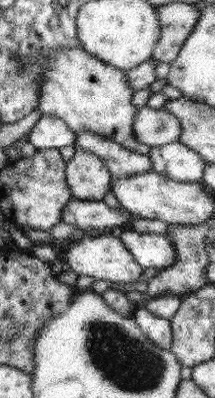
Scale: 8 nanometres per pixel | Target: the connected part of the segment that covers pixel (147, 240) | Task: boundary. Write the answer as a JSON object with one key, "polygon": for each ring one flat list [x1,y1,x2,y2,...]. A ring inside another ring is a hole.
{"polygon":[[123,229,120,240,132,253,140,267,156,269,170,267,176,261,176,248,170,236,152,233,138,233,134,229]]}

